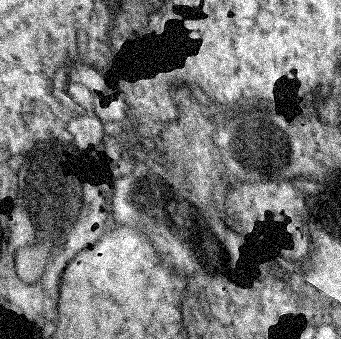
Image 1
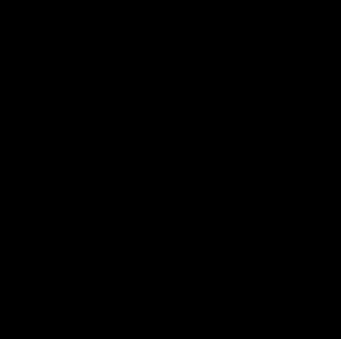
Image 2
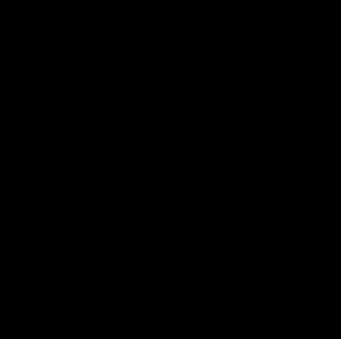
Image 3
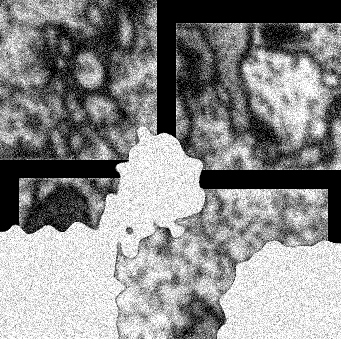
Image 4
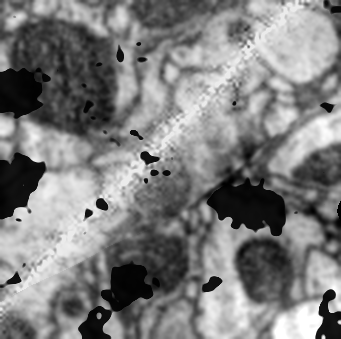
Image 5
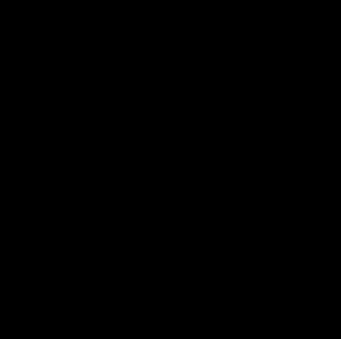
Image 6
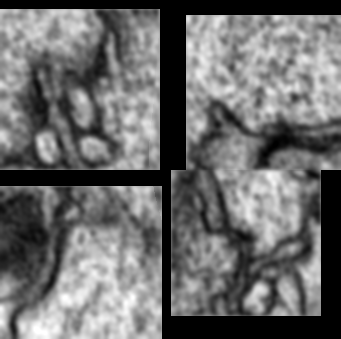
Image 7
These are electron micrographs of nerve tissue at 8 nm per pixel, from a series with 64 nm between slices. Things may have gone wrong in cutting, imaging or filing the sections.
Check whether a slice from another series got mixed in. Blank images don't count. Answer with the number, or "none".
5

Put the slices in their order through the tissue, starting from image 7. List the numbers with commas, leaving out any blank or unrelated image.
7, 4, 1

